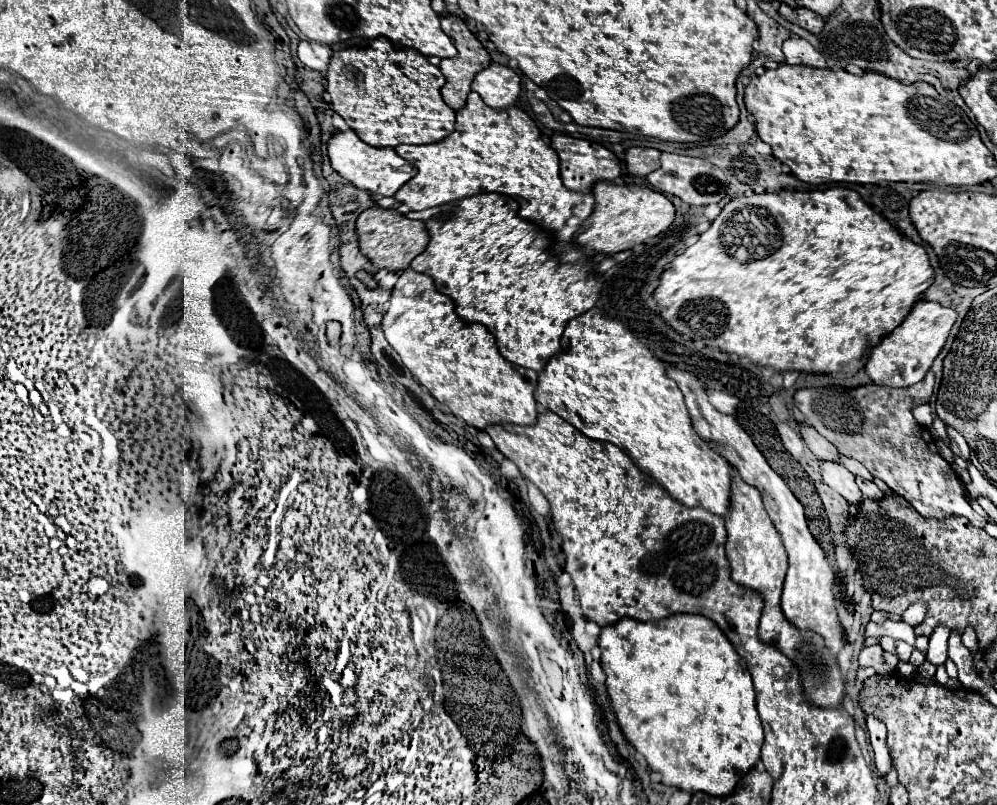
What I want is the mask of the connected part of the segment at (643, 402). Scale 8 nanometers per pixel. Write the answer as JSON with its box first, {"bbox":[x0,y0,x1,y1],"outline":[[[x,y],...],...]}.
{"bbox":[535,307,731,515],"outline":[[[593,307],[587,313],[573,317],[561,337],[561,351],[549,359],[541,369],[535,399],[545,409],[557,413],[567,423],[577,427],[589,439],[613,443],[633,459],[633,463],[659,485],[663,485],[673,499],[687,507],[703,507],[715,515],[727,515],[731,471],[725,457],[713,451],[693,429],[683,395],[673,379],[667,377],[665,363],[655,357],[641,341],[633,337],[619,321],[613,321]]]}

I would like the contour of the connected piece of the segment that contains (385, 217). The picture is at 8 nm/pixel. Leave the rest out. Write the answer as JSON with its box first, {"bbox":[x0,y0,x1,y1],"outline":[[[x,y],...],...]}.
{"bbox":[357,205,429,273],"outline":[[[377,205],[359,215],[357,237],[359,237],[359,251],[373,263],[375,269],[387,269],[395,273],[405,271],[411,265],[411,261],[417,255],[421,255],[421,251],[425,251],[429,243],[429,233],[421,221],[409,221],[395,209],[381,209]]]}

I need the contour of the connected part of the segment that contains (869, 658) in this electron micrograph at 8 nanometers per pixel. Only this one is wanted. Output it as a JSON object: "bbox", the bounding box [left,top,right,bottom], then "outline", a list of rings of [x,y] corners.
{"bbox":[859,645,893,675],"outline":[[[881,645],[873,647],[863,647],[859,653],[859,667],[873,667],[877,675],[893,675],[893,667],[889,667],[883,659],[883,649]]]}

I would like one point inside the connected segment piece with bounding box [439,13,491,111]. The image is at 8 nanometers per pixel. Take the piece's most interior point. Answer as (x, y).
(471, 57)

